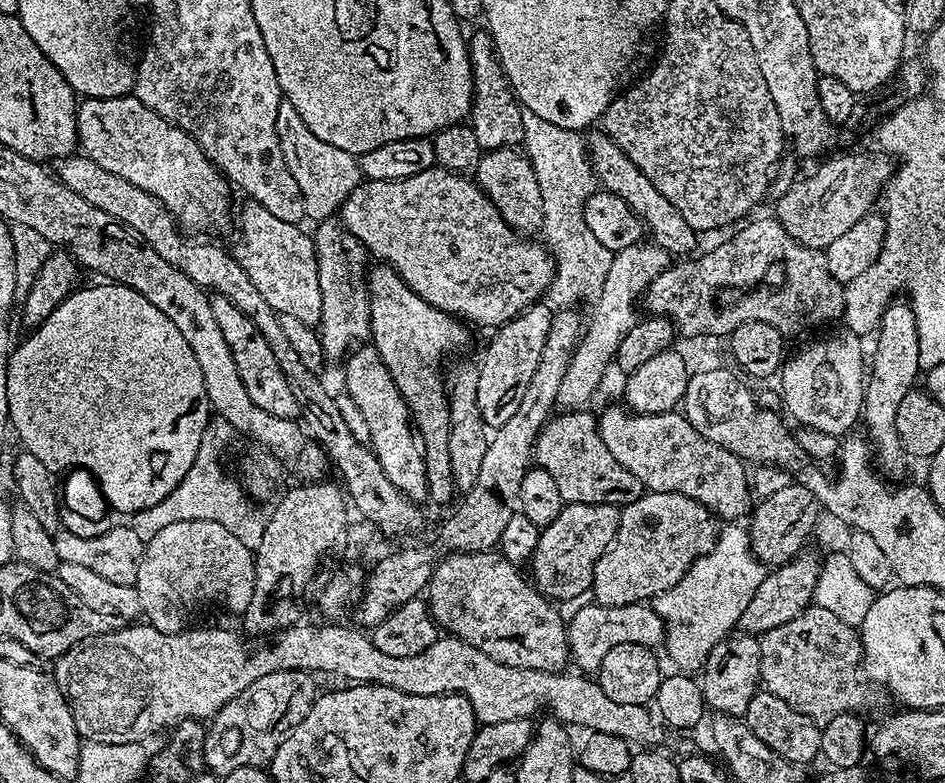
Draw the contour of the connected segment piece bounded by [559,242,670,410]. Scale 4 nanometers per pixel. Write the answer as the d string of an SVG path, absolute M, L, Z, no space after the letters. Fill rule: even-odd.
M654 242L630 244L609 259L606 270L606 282L602 282L598 295L595 297L596 309L592 312L592 321L587 321L582 335L568 360L568 369L562 378L559 403L565 409L576 410L596 392L596 387L604 380L608 367L613 367L616 351L626 338L626 334L635 326L638 319L636 304L641 303L644 291L650 286L658 274L669 267L670 256Z

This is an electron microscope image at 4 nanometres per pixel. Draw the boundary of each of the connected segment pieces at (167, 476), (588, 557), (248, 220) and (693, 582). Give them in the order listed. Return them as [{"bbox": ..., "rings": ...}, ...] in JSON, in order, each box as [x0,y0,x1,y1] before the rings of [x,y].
[{"bbox":[6,282,210,513],"rings":[[[100,282],[93,288],[77,287],[63,300],[50,314],[50,318],[43,320],[36,328],[27,333],[28,337],[20,345],[11,349],[8,358],[8,373],[6,374],[6,398],[8,399],[8,419],[11,427],[16,428],[24,442],[23,447],[38,462],[45,464],[47,468],[53,470],[71,470],[74,468],[89,468],[96,481],[100,483],[100,488],[109,504],[116,509],[117,513],[140,512],[150,510],[156,504],[164,501],[173,492],[184,476],[186,470],[196,456],[196,450],[200,445],[201,434],[205,428],[209,427],[210,405],[206,386],[202,382],[202,369],[198,366],[198,358],[194,358],[194,350],[190,350],[190,345],[186,343],[186,338],[182,338],[182,330],[154,306],[138,290],[128,288],[125,284],[115,282]]]},{"bbox":[530,504,621,602],"rings":[[[564,504],[558,518],[540,528],[540,540],[530,557],[536,591],[553,602],[587,593],[592,587],[595,564],[611,547],[619,529],[620,516],[621,509],[614,504]]]},{"bbox":[234,203,322,326],"rings":[[[245,203],[240,212],[240,245],[234,249],[236,260],[246,270],[254,287],[279,314],[290,314],[311,326],[319,325],[322,314],[322,285],[318,282],[316,241],[303,232],[300,224],[274,218],[266,206]]]},{"bbox":[654,526,758,661],"rings":[[[728,526],[715,538],[715,543],[707,553],[697,557],[689,566],[688,572],[676,585],[666,589],[655,597],[654,609],[660,619],[667,625],[666,644],[669,644],[676,652],[685,652],[690,659],[699,661],[708,655],[708,651],[716,645],[718,638],[729,633],[736,625],[739,625],[742,618],[742,610],[746,610],[746,602],[754,594],[758,583],[756,567],[758,561],[752,547],[749,544],[749,533],[740,526]]]}]

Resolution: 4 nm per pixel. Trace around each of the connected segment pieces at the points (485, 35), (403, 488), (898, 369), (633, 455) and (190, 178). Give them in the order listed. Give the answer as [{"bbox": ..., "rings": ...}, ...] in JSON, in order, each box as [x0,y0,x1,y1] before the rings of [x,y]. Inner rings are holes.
[{"bbox":[467,30,525,152],"rings":[[[481,30],[467,37],[468,53],[472,63],[472,110],[470,123],[474,130],[474,138],[478,138],[478,146],[489,152],[495,148],[514,148],[524,139],[522,130],[522,114],[525,109],[516,94],[513,92],[510,82],[506,78],[504,68],[500,65],[500,59],[496,53],[496,47],[492,41],[492,34],[487,30]]]},{"bbox":[342,346,429,502],"rings":[[[365,346],[355,352],[356,349],[343,361],[342,387],[354,402],[354,406],[358,406],[358,411],[366,418],[366,426],[370,430],[368,444],[380,463],[382,474],[386,476],[392,489],[403,499],[409,502],[427,501],[429,495],[425,457],[416,449],[418,440],[410,423],[408,408],[400,397],[400,391],[394,386],[375,348]]]},{"bbox":[862,303,922,476],"rings":[[[889,303],[888,309],[884,312],[884,317],[880,319],[880,326],[875,333],[876,353],[870,356],[870,371],[866,376],[864,386],[864,411],[862,413],[862,422],[866,424],[871,438],[874,440],[874,448],[878,452],[878,462],[882,465],[883,470],[890,476],[900,476],[904,472],[904,460],[906,453],[900,447],[900,439],[896,430],[896,414],[898,405],[902,398],[906,398],[908,392],[913,391],[916,380],[916,374],[920,370],[920,360],[922,364],[922,353],[920,351],[920,339],[916,329],[916,319],[912,313],[911,303],[896,304]]]},{"bbox":[599,408,750,522],"rings":[[[608,408],[604,413],[599,413],[600,437],[602,442],[606,442],[606,450],[610,450],[610,454],[614,454],[614,458],[622,462],[630,474],[634,474],[634,478],[641,480],[649,493],[677,492],[685,495],[707,508],[721,521],[728,520],[724,522],[736,522],[739,521],[736,520],[739,516],[749,515],[750,476],[747,471],[744,473],[745,461],[739,460],[733,452],[710,442],[710,438],[694,430],[694,426],[679,411],[659,412],[653,416],[624,412]]]},{"bbox":[76,94,230,234],"rings":[[[134,94],[101,100],[81,99],[76,109],[76,135],[83,155],[102,166],[103,170],[120,175],[156,198],[181,229],[189,228],[189,233],[202,234],[198,232],[227,226],[230,184],[225,173],[209,160],[204,147],[190,133],[185,132],[181,125],[174,124],[150,110]]]}]

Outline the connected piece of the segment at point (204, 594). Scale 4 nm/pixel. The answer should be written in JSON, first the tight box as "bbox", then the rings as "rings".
{"bbox":[134,520,254,633],"rings":[[[209,520],[170,522],[157,529],[145,543],[134,585],[138,608],[144,611],[147,623],[160,632],[179,633],[185,627],[184,615],[199,596],[204,600],[224,596],[236,614],[247,608],[254,594],[253,553],[233,529]]]}

